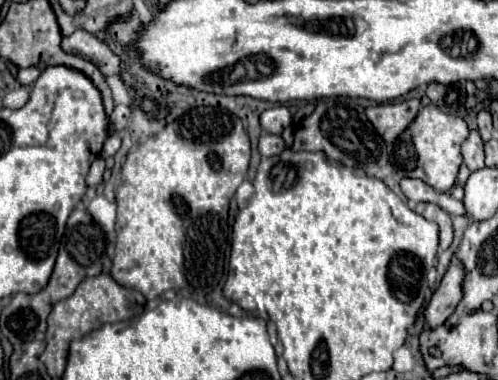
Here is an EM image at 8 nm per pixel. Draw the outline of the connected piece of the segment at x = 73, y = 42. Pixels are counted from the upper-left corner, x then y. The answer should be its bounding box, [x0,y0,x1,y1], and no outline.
[60,29,120,75]

